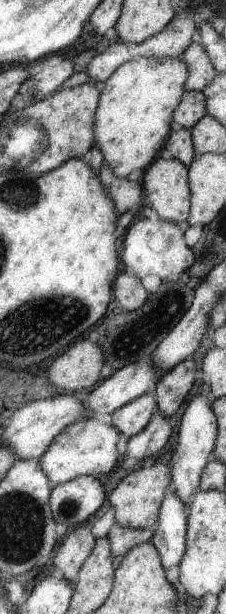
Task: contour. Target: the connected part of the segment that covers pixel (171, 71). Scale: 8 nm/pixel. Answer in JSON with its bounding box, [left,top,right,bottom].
[95,57,188,177]

